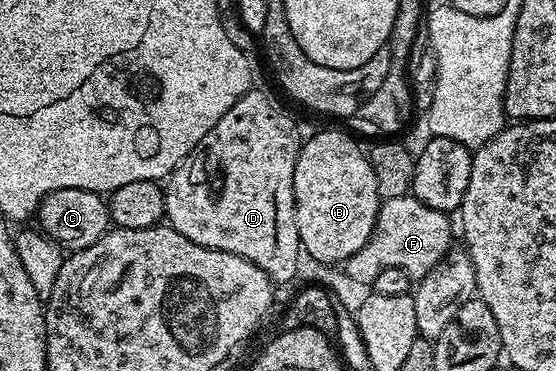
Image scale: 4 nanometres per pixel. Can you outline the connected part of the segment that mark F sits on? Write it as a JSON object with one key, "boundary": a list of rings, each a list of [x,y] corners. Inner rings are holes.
{"boundary":[[[412,193],[384,199],[367,244],[350,256],[343,270],[349,273],[351,281],[365,284],[372,284],[379,272],[389,268],[402,269],[413,280],[420,280],[445,261],[446,254],[454,245],[455,226],[449,223],[449,218],[446,211],[423,204]]]}

